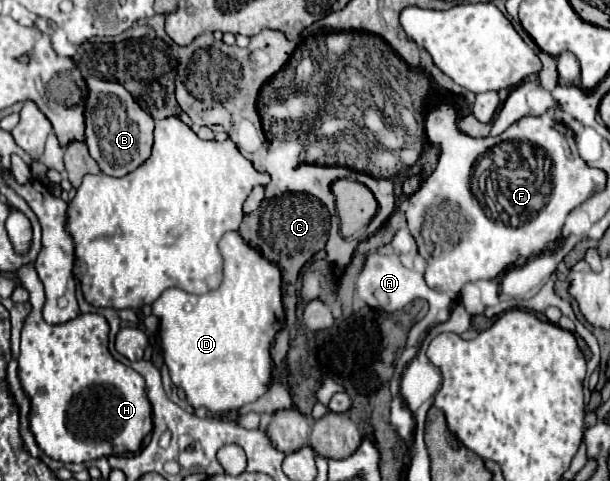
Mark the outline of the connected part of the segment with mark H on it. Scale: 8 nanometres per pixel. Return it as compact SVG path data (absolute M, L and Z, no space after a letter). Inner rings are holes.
M23 264L17 270L21 286L29 292L29 302L33 306L23 332L21 332L21 356L19 356L19 378L23 390L31 398L29 424L39 448L53 460L61 462L91 462L103 456L137 452L143 438L151 432L151 404L145 394L143 378L129 366L117 362L107 350L109 324L99 314L81 314L65 324L47 324L41 318L41 306L45 300L41 280L33 264ZM71 412L71 420L63 420Z

